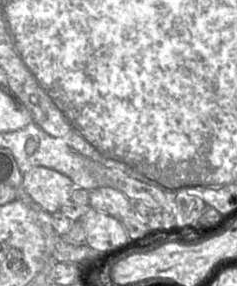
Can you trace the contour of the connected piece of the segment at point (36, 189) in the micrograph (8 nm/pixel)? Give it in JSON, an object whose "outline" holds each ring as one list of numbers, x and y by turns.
{"outline":[[47,167,24,173,23,186,31,199,49,213,58,212,76,187,69,177]]}

